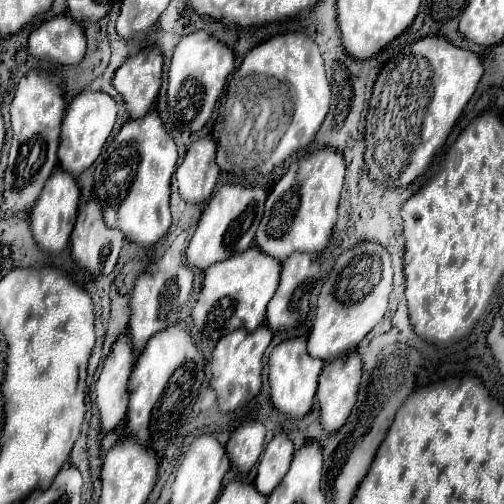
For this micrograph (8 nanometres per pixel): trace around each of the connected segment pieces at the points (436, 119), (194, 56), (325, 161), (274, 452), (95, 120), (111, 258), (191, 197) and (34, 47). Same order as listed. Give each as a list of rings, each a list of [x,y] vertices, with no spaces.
[[[426,36],[422,40],[416,40],[414,44],[408,46],[408,52],[422,54],[422,58],[426,58],[426,62],[430,62],[430,82],[434,82],[430,106],[426,106],[426,114],[422,114],[422,134],[418,134],[418,146],[414,146],[414,150],[410,150],[410,162],[414,162],[414,158],[418,158],[418,154],[422,154],[422,158],[426,158],[426,154],[430,154],[430,150],[438,150],[446,142],[454,122],[460,118],[464,106],[472,98],[484,68],[482,68],[480,58],[474,52],[462,50],[462,48],[450,44],[446,38],[438,38],[438,36]]]
[[[204,30],[184,36],[172,56],[168,72],[168,112],[184,128],[198,132],[212,116],[214,104],[226,84],[228,74],[234,70],[234,52]]]
[[[320,148],[296,160],[268,194],[264,218],[256,230],[258,248],[276,260],[286,260],[292,252],[322,252],[336,224],[344,170],[342,154],[334,148]]]
[[[276,432],[262,454],[262,460],[258,466],[258,476],[254,480],[254,486],[258,488],[260,494],[268,496],[280,484],[280,480],[288,472],[292,454],[294,454],[294,444],[288,438],[288,434]]]
[[[84,90],[68,104],[68,110],[66,110],[66,116],[62,122],[62,132],[60,132],[60,148],[58,148],[60,166],[64,170],[68,170],[74,176],[80,176],[88,166],[94,164],[94,160],[102,152],[104,142],[108,140],[108,136],[114,128],[116,112],[118,112],[118,106],[116,106],[114,98],[106,92]]]
[[[94,196],[84,206],[80,206],[78,220],[76,220],[72,236],[70,236],[70,246],[72,246],[72,258],[82,268],[90,270],[92,274],[110,274],[114,270],[116,262],[118,262],[118,254],[120,254],[122,244],[124,244],[122,232],[106,226],[106,222],[102,218],[100,204],[98,204],[98,200]]]
[[[204,136],[188,148],[182,164],[176,168],[180,196],[192,204],[206,202],[212,196],[218,174],[216,142],[212,136]]]
[[[68,14],[54,16],[30,32],[28,50],[36,58],[62,66],[74,66],[86,52],[84,28]]]

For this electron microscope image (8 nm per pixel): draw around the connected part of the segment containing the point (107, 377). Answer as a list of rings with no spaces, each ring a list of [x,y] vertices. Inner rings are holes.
[[[128,334],[118,336],[96,380],[96,402],[100,408],[102,428],[110,432],[126,416],[128,378],[134,366],[134,348]]]

